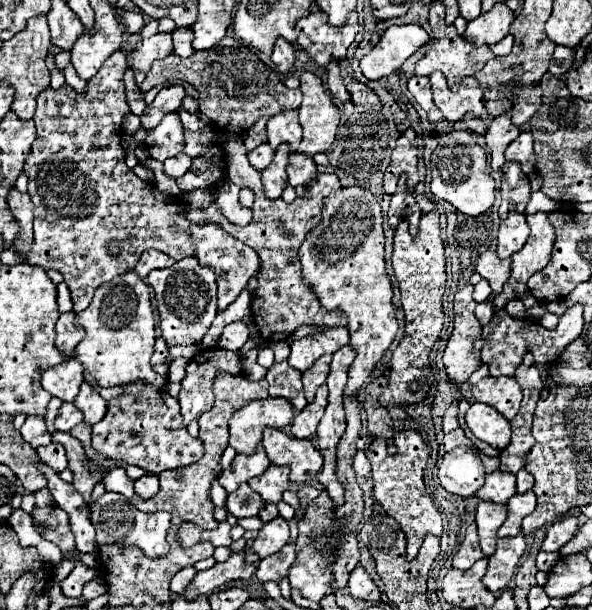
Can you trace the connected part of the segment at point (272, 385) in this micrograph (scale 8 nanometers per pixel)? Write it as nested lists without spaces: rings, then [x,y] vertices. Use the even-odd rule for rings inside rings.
[[[287,361],[275,363],[273,367],[275,369],[271,369],[265,377],[269,383],[269,397],[287,399],[295,407],[295,413],[299,413],[307,405],[301,385],[301,373],[295,367],[291,367]]]

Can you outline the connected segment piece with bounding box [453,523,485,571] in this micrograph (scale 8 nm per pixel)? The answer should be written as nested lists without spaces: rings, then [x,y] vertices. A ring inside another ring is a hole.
[[[471,523],[469,527],[467,527],[467,535],[465,535],[465,541],[461,543],[461,547],[459,547],[459,551],[455,553],[455,557],[453,557],[453,567],[455,569],[469,569],[477,559],[481,559],[481,557],[485,557],[483,555],[483,551],[481,551],[481,547],[479,547],[479,539],[477,539],[477,525],[475,523]]]

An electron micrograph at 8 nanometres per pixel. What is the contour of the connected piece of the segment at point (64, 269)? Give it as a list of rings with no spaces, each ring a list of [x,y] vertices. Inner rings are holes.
[[[126,51],[114,52],[99,69],[99,73],[87,81],[83,93],[77,93],[67,83],[59,89],[47,87],[37,97],[37,109],[33,117],[37,125],[37,139],[33,141],[31,153],[27,155],[25,173],[29,177],[29,195],[35,205],[35,235],[31,253],[25,261],[43,269],[57,269],[65,277],[65,283],[71,291],[73,309],[77,309],[77,313],[89,307],[97,287],[115,279],[117,275],[133,271],[145,249],[159,249],[175,261],[193,255],[193,245],[189,243],[189,221],[181,215],[181,199],[169,199],[153,183],[141,181],[125,165],[121,123],[129,113],[123,87],[123,75],[129,68],[127,59]]]

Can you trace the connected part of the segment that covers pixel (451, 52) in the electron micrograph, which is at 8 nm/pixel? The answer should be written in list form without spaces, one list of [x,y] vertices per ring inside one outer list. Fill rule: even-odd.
[[[433,1],[431,9],[429,9],[429,25],[433,31],[433,41],[429,45],[429,51],[421,57],[421,61],[417,61],[415,65],[415,75],[431,75],[433,71],[441,71],[447,77],[447,83],[453,91],[459,89],[461,79],[467,75],[475,75],[477,71],[481,71],[485,67],[485,63],[493,57],[491,49],[487,45],[483,47],[475,47],[469,41],[465,41],[453,25],[445,25],[443,21],[445,17],[445,5],[441,1]]]

